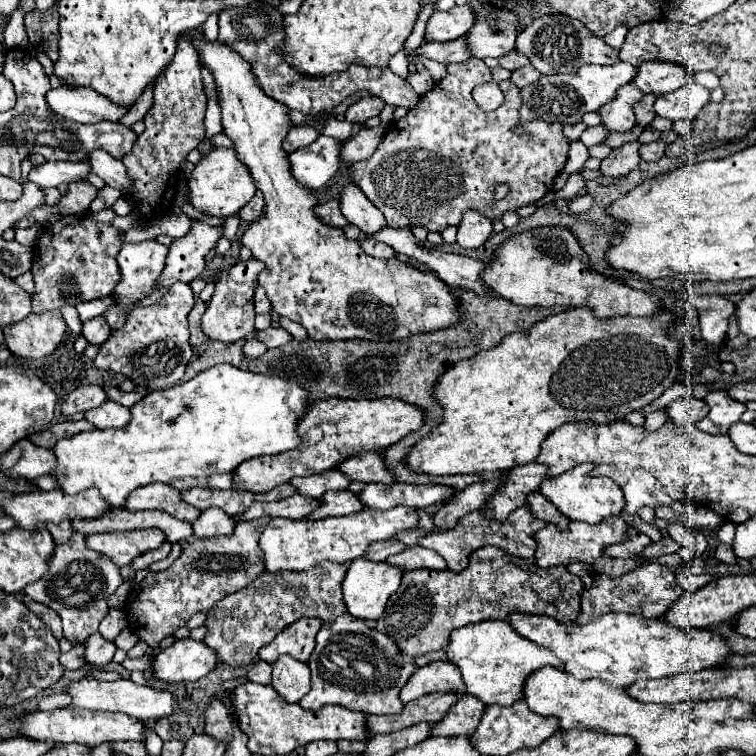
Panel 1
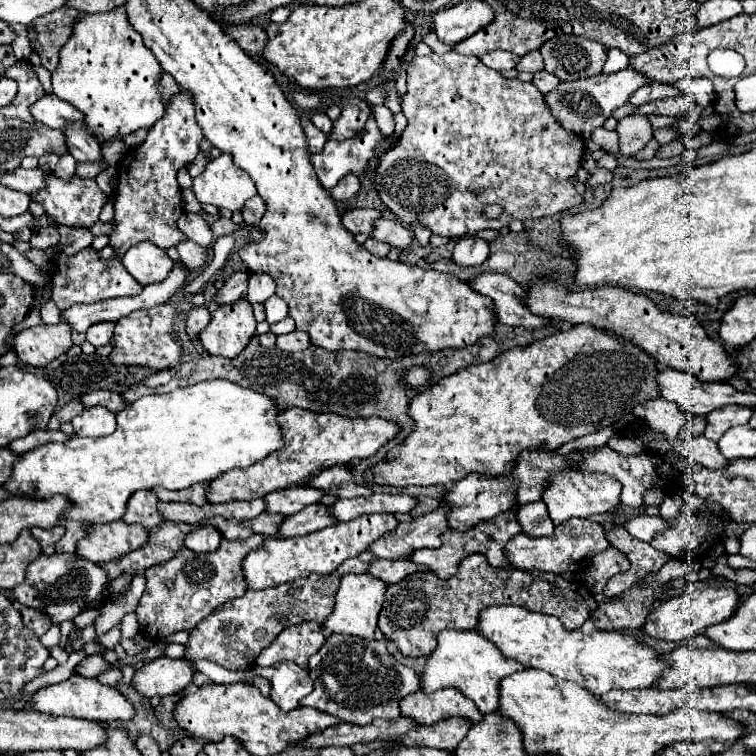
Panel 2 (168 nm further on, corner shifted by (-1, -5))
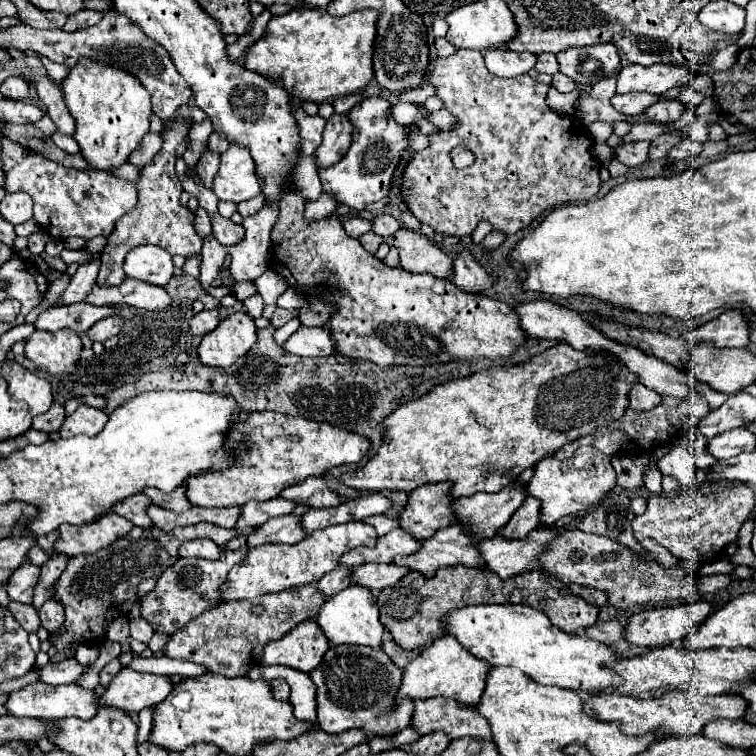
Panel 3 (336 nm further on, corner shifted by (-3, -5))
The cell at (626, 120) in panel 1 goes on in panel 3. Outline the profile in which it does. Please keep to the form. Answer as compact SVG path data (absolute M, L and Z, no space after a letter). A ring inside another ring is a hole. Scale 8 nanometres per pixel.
M631 142L617 148L617 160L625 166L639 166L647 160L649 142Z

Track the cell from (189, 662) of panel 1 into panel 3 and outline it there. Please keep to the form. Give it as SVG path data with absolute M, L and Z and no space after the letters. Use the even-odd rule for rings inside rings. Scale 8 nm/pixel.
M121 668L101 700L105 700L107 706L115 706L125 712L139 712L147 706L157 706L161 700L165 700L165 696L169 696L171 690L173 682L169 676Z

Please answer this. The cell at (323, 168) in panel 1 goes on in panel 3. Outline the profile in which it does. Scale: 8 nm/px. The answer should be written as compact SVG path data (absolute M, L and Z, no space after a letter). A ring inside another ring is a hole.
M373 96L373 98L365 98L363 102L359 102L357 106L351 108L349 116L357 116L357 128L353 132L353 142L351 142L351 148L347 150L347 154L333 166L323 166L319 168L319 178L321 178L321 184L323 184L323 190L327 194L341 194L341 200L343 204L347 204L349 208L355 208L355 210L363 210L367 208L369 204L373 202L379 202L383 200L387 194L389 194L389 184L391 184L391 176L393 176L393 170L399 162L399 156L401 152L407 148L407 136L405 136L405 130L401 124L397 124L393 118L391 118L391 104L385 100L385 98L379 98L379 96Z

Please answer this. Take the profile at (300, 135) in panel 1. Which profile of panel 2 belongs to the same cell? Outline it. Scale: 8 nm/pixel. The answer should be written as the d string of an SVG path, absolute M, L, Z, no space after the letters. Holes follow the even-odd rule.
M303 118L303 130L305 130L305 134L307 134L307 142L309 142L309 152L311 154L317 154L317 152L321 152L323 150L323 146L325 146L325 142L327 142L327 136L311 122L311 120L307 120L307 118Z

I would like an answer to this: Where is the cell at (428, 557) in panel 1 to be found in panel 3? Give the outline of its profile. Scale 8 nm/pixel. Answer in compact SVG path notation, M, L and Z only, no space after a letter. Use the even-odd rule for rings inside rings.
M363 564L357 566L353 572L353 582L361 584L369 590L383 590L385 586L397 584L405 574L409 572L409 568L399 566L399 564Z

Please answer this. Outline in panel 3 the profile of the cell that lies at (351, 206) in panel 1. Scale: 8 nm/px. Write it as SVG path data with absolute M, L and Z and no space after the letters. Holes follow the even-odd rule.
M401 228L395 232L393 246L399 248L401 268L407 272L429 272L437 278L449 278L453 258L429 242L421 232Z

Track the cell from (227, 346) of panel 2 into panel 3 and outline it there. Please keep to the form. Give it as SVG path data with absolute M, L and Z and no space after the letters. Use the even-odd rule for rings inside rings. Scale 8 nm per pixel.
M233 312L219 322L215 330L203 336L199 344L199 360L207 366L227 368L243 356L257 340L257 326L245 312Z

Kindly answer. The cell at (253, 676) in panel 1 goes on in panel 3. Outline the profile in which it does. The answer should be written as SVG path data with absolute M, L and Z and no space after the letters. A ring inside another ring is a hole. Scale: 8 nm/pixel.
M273 680L271 690L273 690L273 696L277 700L287 700L289 698L289 686L285 684L285 680Z

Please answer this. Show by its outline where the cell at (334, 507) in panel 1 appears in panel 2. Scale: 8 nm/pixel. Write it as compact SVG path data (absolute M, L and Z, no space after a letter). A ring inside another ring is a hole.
M311 504L307 508L303 508L301 512L287 516L283 520L283 524L279 526L277 538L293 538L293 536L305 536L311 534L315 530L327 528L335 524L335 520L327 514L327 506L323 504Z

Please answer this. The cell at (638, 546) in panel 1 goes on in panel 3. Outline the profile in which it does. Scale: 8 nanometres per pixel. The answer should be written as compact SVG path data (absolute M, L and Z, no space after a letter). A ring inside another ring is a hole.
M737 486L725 492L717 492L717 494L701 494L689 488L683 488L671 496L655 494L647 502L649 504L647 504L645 514L633 520L633 532L639 540L643 538L657 540L677 560L715 562L725 554L725 546L737 538L743 522L749 518L755 506L755 496L747 486ZM665 506L667 510L657 510Z

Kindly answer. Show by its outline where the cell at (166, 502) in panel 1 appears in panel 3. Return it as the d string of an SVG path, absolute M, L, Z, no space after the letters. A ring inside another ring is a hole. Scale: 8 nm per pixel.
M133 494L127 500L115 504L113 512L119 514L119 516L123 516L123 518L127 518L127 520L131 520L135 526L153 528L153 522L147 516L147 508L149 506L151 506L149 496L145 496L145 494Z

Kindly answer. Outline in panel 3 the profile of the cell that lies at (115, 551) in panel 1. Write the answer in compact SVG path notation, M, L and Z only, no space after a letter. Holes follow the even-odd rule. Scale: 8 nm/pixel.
M109 512L101 516L101 520L95 520L85 526L73 526L73 524L61 524L59 526L59 538L55 542L55 550L67 554L67 556L79 556L79 554L93 554L101 548L111 546L115 540L129 534L133 524L115 512Z

